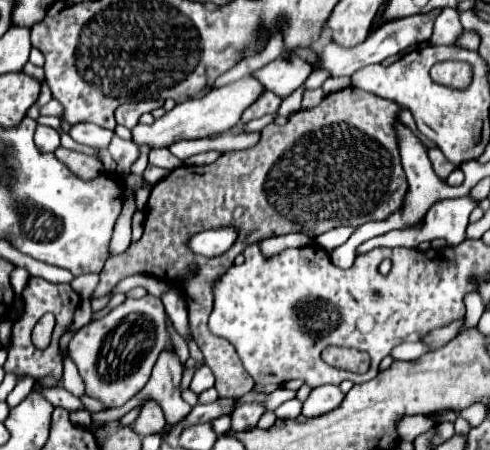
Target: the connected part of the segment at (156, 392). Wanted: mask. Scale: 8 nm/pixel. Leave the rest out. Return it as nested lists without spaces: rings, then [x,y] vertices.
[[[174,350],[162,352],[156,360],[156,366],[152,370],[148,384],[136,394],[136,398],[132,398],[120,410],[124,410],[126,414],[132,408],[138,408],[146,400],[156,400],[164,410],[166,424],[174,426],[192,410],[192,406],[186,404],[180,396],[180,390],[178,390],[180,378],[182,378],[182,362],[178,354]]]

